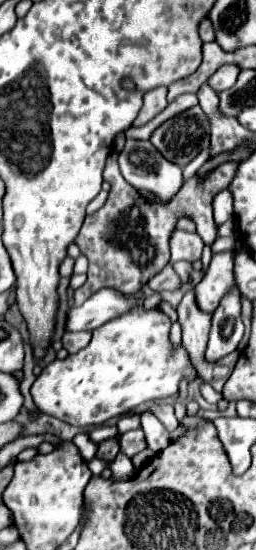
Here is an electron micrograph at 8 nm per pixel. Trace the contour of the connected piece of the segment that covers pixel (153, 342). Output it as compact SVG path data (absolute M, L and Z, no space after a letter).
M143 302L135 304L131 312L125 312L123 316L109 320L101 328L95 328L87 348L79 350L77 354L69 354L63 360L55 358L49 366L43 368L43 372L37 376L35 384L31 386L31 396L37 408L71 426L87 428L87 426L101 426L107 420L123 416L145 402L155 402L155 400L165 400L175 396L179 392L181 380L193 382L199 376L183 344L175 346L169 340L169 330L171 330L171 320L167 314L163 314L159 308L145 310Z

